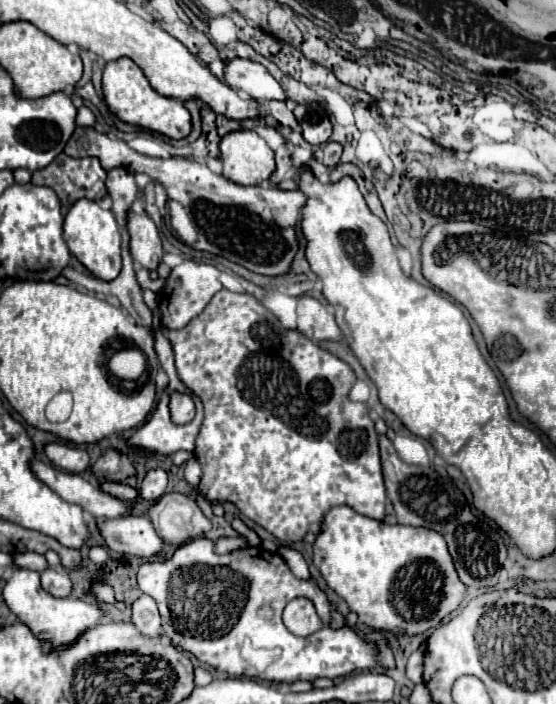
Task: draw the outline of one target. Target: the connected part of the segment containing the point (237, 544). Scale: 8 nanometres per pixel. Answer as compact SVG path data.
M218 537L214 541L214 549L216 553L224 555L224 553L230 553L230 551L236 551L236 549L242 549L246 547L248 541L244 537Z

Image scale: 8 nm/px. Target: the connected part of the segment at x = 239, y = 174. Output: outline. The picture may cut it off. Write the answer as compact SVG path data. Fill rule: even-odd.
M250 129L228 133L220 141L220 159L224 163L224 177L244 187L260 185L276 171L274 151Z

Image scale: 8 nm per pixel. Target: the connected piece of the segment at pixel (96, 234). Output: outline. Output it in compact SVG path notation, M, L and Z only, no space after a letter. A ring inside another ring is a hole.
M80 199L76 201L66 217L64 217L64 239L68 243L68 249L76 259L98 279L102 281L114 281L120 275L122 269L122 257L120 257L120 227L114 219L112 211L102 209L96 201Z

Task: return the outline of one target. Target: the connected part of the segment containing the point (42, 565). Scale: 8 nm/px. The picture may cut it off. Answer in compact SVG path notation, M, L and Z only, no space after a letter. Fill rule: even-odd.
M16 553L12 555L12 561L14 561L14 567L34 569L34 571L44 571L48 567L44 555L40 553Z

